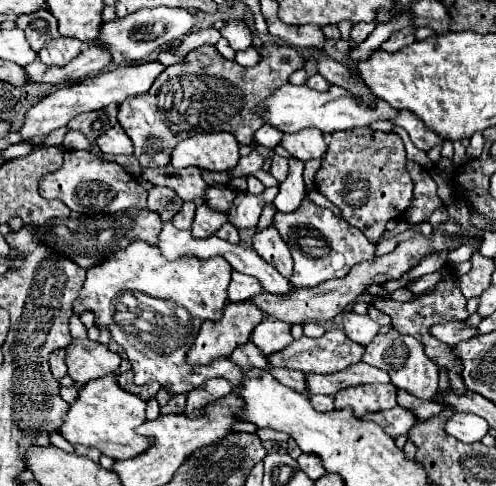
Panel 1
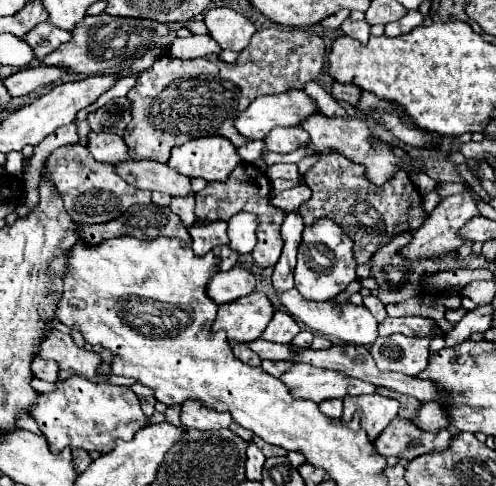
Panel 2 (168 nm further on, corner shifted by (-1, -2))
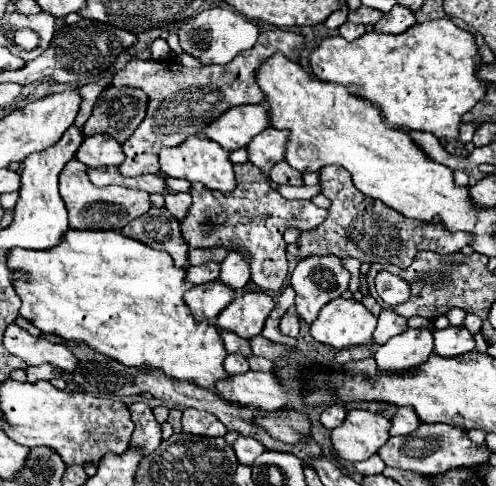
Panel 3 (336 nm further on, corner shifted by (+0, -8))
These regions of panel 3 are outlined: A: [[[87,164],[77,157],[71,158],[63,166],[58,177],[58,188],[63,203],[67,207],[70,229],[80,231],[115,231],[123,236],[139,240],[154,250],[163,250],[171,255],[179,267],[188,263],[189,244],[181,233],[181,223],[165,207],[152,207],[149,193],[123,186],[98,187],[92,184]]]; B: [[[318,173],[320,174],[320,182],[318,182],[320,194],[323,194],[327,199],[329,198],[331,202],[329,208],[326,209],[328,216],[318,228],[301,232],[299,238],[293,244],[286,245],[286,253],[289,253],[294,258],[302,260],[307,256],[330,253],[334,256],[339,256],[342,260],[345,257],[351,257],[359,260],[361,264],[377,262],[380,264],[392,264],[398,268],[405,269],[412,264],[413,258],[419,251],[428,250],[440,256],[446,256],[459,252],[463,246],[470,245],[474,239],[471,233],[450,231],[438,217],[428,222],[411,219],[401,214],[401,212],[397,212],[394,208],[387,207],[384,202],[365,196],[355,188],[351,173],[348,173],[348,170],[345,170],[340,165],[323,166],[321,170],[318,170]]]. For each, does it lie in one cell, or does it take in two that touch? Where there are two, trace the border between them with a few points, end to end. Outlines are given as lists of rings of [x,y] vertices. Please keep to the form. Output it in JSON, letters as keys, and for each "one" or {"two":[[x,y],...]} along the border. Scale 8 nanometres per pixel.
{"A":{"two":[[151,208],[132,219],[121,232]]},"B":"one"}

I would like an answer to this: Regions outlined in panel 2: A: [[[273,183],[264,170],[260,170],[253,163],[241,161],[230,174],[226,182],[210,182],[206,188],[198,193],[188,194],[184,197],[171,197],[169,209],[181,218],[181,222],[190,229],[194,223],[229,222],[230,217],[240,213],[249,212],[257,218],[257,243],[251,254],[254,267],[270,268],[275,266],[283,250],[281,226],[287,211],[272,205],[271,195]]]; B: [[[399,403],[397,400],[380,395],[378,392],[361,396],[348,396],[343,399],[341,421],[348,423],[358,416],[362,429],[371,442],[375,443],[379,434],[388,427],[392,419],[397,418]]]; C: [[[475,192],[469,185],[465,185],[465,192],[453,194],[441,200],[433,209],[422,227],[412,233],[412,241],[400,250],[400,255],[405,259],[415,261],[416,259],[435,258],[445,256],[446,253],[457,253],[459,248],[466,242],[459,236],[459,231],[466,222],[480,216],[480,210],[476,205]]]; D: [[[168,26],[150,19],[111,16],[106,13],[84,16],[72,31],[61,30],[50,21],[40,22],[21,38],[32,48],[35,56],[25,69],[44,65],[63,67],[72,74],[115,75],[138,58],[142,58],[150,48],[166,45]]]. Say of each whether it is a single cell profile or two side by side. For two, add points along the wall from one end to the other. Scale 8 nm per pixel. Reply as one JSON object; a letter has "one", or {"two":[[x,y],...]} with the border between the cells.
{"A":{"two":[[195,193],[194,215],[197,222]]},"B":"one","C":"one","D":{"two":[[71,31],[69,39],[60,43],[50,53],[35,58]]}}

